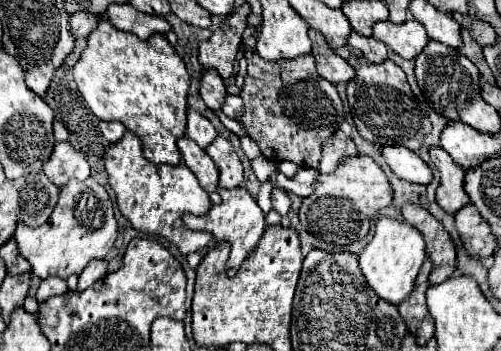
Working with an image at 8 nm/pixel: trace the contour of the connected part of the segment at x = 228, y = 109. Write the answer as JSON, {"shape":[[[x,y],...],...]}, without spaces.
{"shape":[[[228,95],[226,101],[224,101],[222,111],[224,111],[228,117],[232,117],[232,119],[242,117],[242,111],[244,111],[244,109],[242,109],[242,99],[236,97],[236,95]]]}

